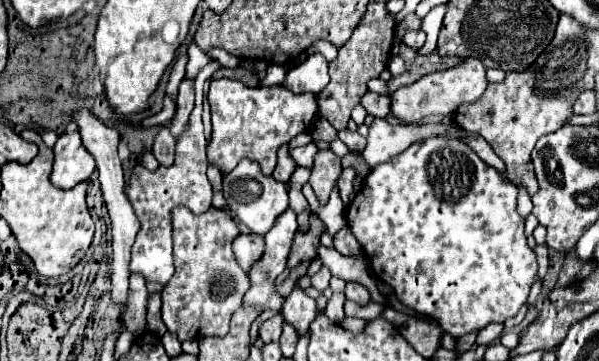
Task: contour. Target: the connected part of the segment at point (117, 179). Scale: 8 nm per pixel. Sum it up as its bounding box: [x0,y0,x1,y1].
[71,109,139,311]

